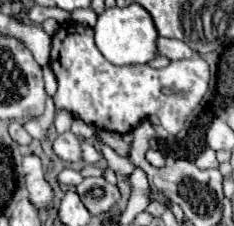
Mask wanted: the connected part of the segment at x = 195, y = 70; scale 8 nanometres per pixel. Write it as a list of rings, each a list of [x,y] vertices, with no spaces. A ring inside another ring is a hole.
[[[66,22],[60,26],[60,30],[56,32],[56,36],[52,38],[52,56],[50,56],[50,66],[56,74],[58,80],[58,92],[54,96],[54,104],[56,108],[66,108],[70,110],[76,118],[82,118],[88,124],[96,124],[104,130],[110,132],[130,132],[138,126],[138,122],[144,116],[152,116],[156,114],[162,122],[162,126],[176,136],[180,132],[180,128],[184,126],[188,114],[200,104],[202,96],[206,94],[208,88],[208,64],[200,58],[200,56],[192,56],[188,60],[180,60],[171,62],[167,67],[161,70],[154,70],[148,64],[142,66],[114,66],[112,62],[108,62],[100,50],[94,44],[94,32],[88,26],[80,26],[76,22]],[[162,87],[168,87],[174,91],[174,94],[162,94]]]

